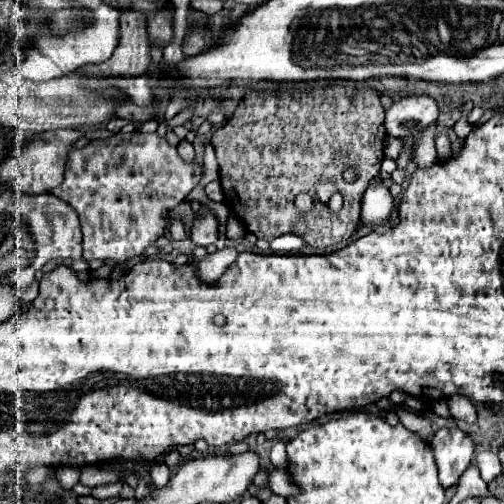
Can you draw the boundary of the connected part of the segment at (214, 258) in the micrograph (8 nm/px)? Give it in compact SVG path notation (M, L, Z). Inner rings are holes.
M224 247L220 251L214 251L214 253L206 255L204 259L192 259L190 265L194 267L196 277L202 283L214 283L214 281L218 281L222 277L226 267L230 267L230 263L234 263L236 257L238 257L236 249Z

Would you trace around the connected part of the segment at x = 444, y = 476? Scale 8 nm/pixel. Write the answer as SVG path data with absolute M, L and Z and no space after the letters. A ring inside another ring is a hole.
M440 427L432 439L438 481L444 489L458 483L474 457L474 441L458 427Z

